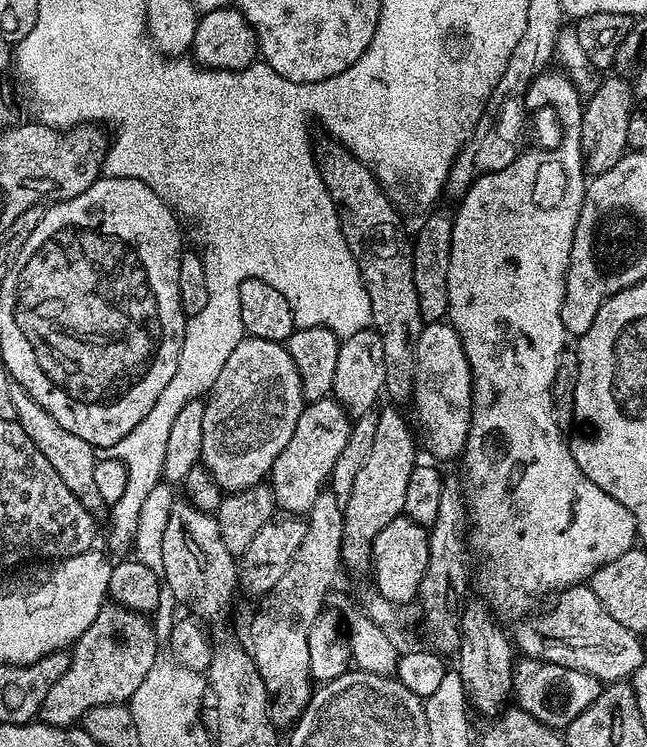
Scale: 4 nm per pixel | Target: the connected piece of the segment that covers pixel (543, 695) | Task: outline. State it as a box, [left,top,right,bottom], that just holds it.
[510,657,602,730]

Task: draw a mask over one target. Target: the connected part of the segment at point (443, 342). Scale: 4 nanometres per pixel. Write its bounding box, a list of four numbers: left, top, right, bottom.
[410,320,472,461]

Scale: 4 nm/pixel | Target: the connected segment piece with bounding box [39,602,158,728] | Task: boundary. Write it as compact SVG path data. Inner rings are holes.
M105 603L104 608L98 610L98 618L86 626L86 634L79 636L72 645L70 668L62 674L62 678L58 678L58 682L54 682L54 686L50 686L46 702L42 702L40 707L39 719L55 728L70 728L83 721L84 715L96 706L122 704L131 700L134 690L142 686L142 678L150 674L150 666L154 666L158 659L156 632L148 620L151 619L145 613L135 612L121 604Z

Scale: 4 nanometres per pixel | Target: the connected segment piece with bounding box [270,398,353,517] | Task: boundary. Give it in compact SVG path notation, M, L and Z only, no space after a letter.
M334 398L305 403L298 426L294 426L294 434L290 434L282 454L274 458L270 473L270 487L281 513L303 517L314 506L314 498L327 485L334 462L338 462L338 454L346 447L352 426L347 410Z

